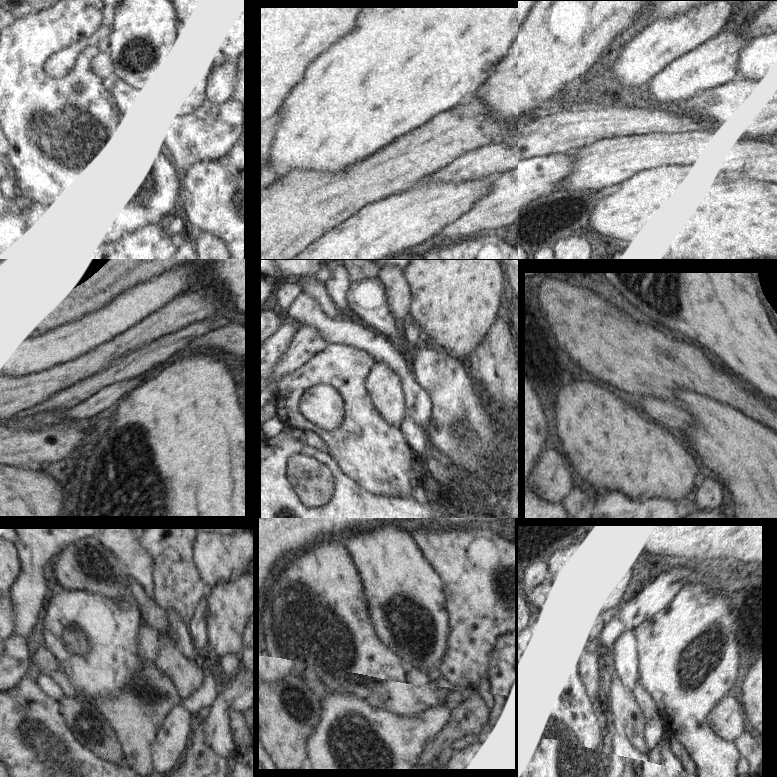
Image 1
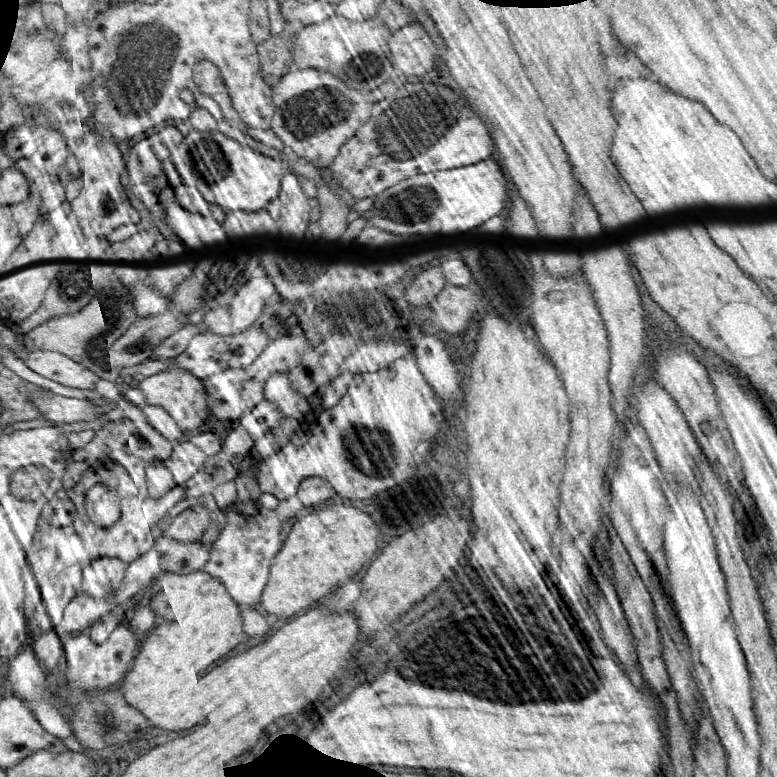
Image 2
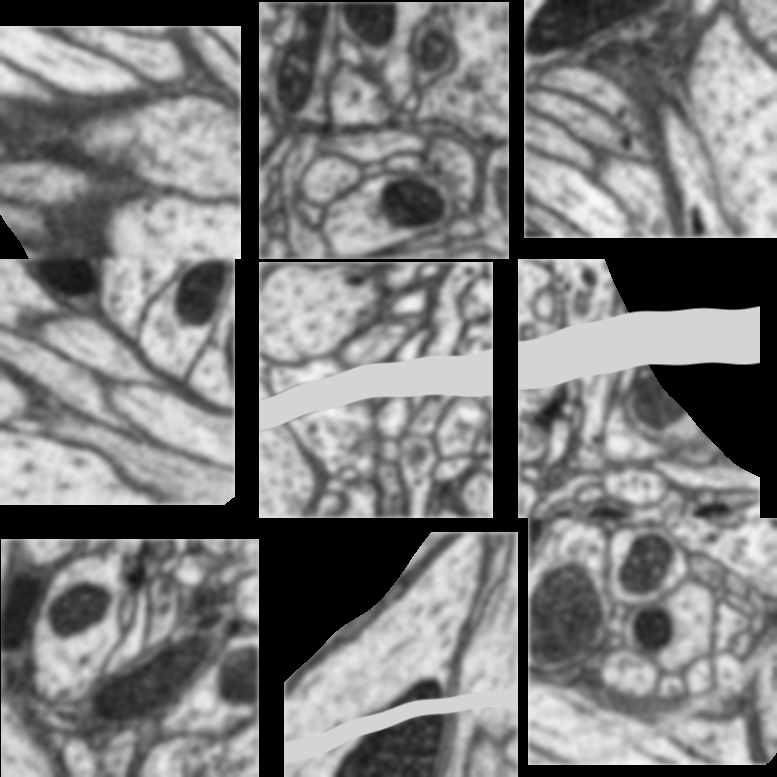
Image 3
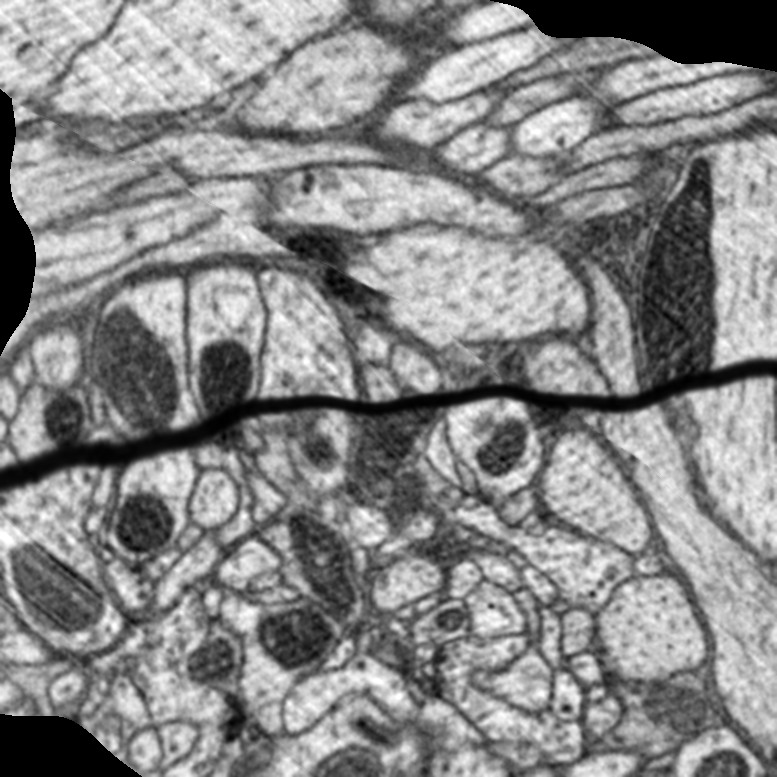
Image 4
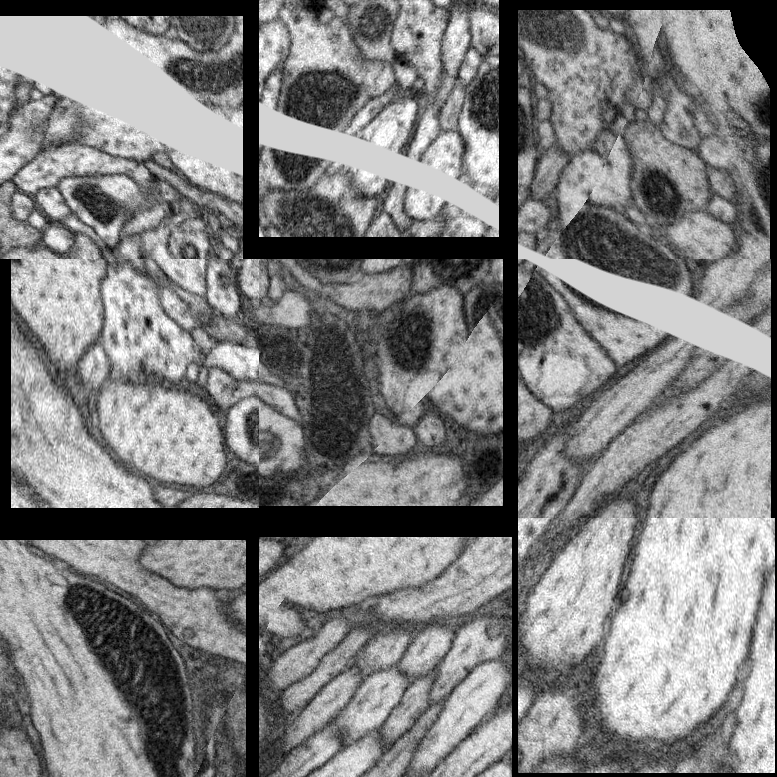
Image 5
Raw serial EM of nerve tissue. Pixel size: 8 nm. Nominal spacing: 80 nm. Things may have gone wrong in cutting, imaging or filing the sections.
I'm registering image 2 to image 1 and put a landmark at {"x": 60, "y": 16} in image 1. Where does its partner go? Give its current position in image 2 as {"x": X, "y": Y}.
{"x": 255, "y": 86}

